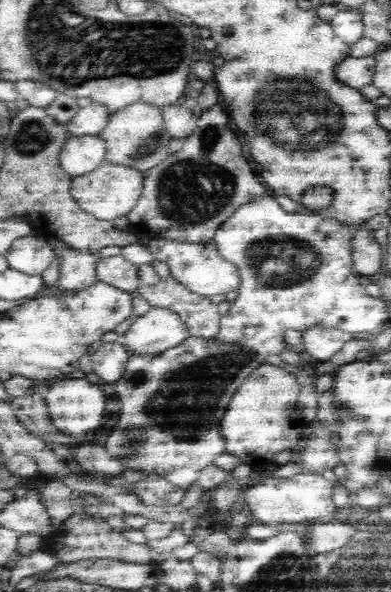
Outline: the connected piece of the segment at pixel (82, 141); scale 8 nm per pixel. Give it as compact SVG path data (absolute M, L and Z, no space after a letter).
M96 135L70 137L61 151L61 167L73 178L97 169L106 156L104 139Z

